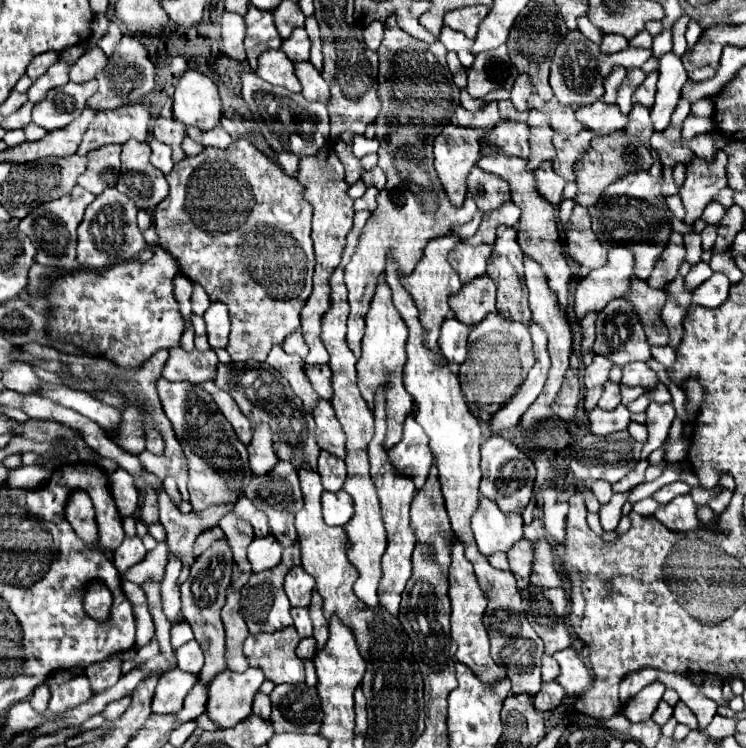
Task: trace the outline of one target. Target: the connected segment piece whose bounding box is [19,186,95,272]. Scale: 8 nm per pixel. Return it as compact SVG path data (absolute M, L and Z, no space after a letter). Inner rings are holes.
M81 186L73 188L73 196L65 196L59 202L49 202L49 206L41 206L35 208L31 214L27 214L21 222L19 222L19 230L23 234L27 234L27 238L35 244L37 248L37 256L35 262L45 264L45 266L55 266L55 268L63 268L63 272L77 272L81 270L79 262L75 260L75 246L77 246L77 226L83 220L85 208L95 200L95 196L91 192L87 192ZM63 200L73 200L73 202L63 202Z

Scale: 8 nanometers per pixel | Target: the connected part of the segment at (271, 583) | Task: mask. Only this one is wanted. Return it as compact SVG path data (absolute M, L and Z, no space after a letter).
M295 542L295 544L285 548L279 566L265 570L265 572L259 572L259 574L251 574L249 582L241 588L241 612L243 612L245 624L247 624L251 634L275 632L275 630L281 630L281 628L293 624L291 614L289 614L289 600L283 592L283 578L297 564L301 564L301 558L299 558L299 544Z

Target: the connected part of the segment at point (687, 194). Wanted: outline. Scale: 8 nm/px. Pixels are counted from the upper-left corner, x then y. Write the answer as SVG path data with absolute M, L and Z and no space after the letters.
M719 150L711 162L693 156L685 166L685 182L679 188L679 196L687 210L687 224L693 224L703 214L705 206L713 202L717 192L727 186L727 160L727 154Z

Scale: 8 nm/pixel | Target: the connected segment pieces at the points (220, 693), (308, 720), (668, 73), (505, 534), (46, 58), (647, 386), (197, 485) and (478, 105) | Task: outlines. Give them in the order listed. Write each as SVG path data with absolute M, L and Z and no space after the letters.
M247 668L241 674L223 670L209 686L207 714L219 728L231 728L251 714L253 696L261 688L265 676L261 668Z
M279 684L271 692L271 722L275 730L319 732L323 710L315 706L319 700L317 688L303 684Z
M673 52L665 54L659 62L659 82L655 92L655 104L651 108L653 130L665 130L671 122L671 114L681 96L681 88L687 82L687 72L681 64L681 58Z
M479 498L479 510L471 518L477 548L483 556L509 552L523 538L523 520L519 514L503 514L493 500Z
M43 52L43 56L35 56L35 60L31 60L31 64L27 66L27 76L31 80L37 80L41 74L47 72L47 68L57 62L59 52Z
M631 362L623 366L623 380L625 386L641 386L645 392L653 392L659 384L657 374L645 362Z
M167 378L157 380L157 392L163 404L165 416L171 420L177 440L189 460L189 494L193 512L201 512L213 504L233 504L243 494L251 470L247 464L245 444L235 436L231 424L223 420L211 396L193 384L171 382Z
M461 90L461 106L465 110L469 110L469 112L477 112L477 110L481 110L485 106L485 100L483 98L471 98L467 94L467 90Z

